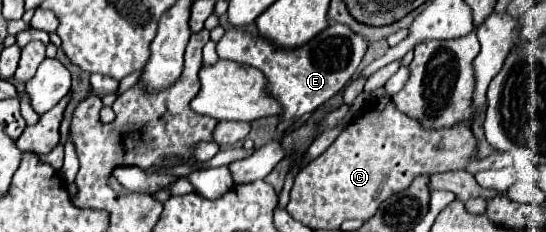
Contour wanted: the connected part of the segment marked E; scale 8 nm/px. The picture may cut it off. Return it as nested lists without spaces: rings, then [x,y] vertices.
[[[332,24],[302,48],[274,48],[274,44],[266,44],[266,40],[252,32],[232,28],[220,38],[216,50],[222,60],[234,60],[262,70],[268,78],[268,92],[284,106],[282,120],[286,120],[310,114],[336,96],[352,80],[366,52],[366,40],[344,24]]]

